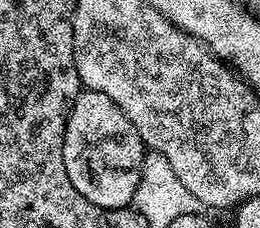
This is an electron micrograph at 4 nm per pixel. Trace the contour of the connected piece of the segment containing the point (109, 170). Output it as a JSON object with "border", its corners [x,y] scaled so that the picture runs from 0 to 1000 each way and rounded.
{"border":[[[319,390],[296,412],[250,553],[242,724],[258,724],[273,811],[288,811],[335,882],[423,917],[496,908],[535,811],[562,675],[558,623],[535,601],[519,548],[504,548],[473,478],[458,478],[412,408]]]}

